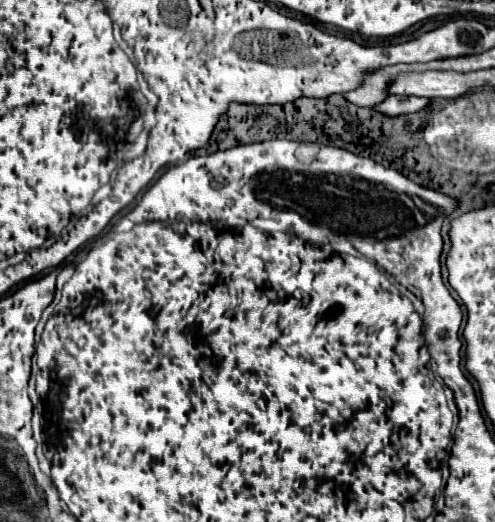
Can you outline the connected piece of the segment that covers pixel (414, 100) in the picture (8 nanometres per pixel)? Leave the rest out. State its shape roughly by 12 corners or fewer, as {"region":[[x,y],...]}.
{"region":[[389,95],[375,109],[385,115],[423,111],[431,99]]}

